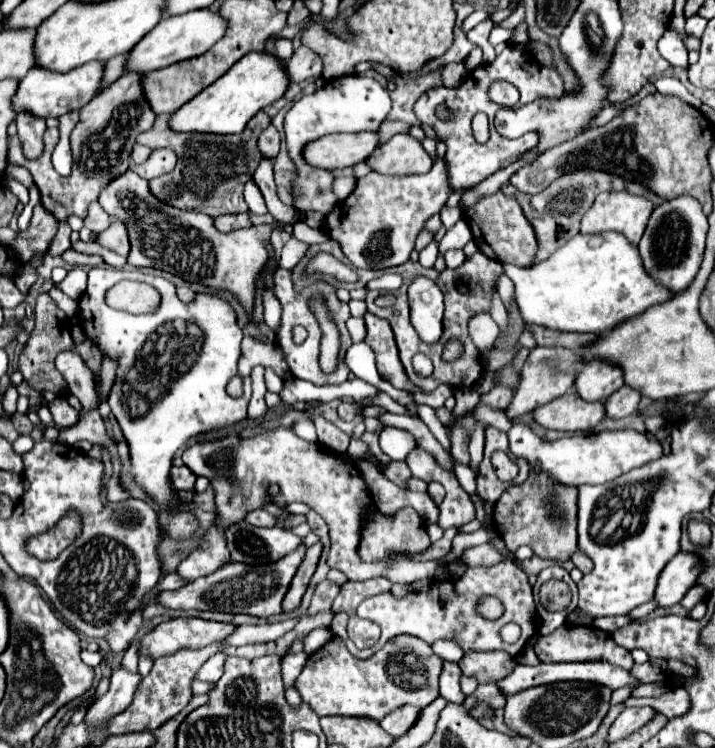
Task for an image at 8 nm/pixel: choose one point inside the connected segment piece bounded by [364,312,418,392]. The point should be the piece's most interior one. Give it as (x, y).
(380, 338)

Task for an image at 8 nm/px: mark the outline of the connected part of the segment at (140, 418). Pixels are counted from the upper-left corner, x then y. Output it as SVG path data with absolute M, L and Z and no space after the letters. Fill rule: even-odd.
M102 266L88 272L88 288L78 302L78 320L88 338L104 354L120 360L108 404L130 444L130 460L136 482L156 504L164 508L174 506L176 494L168 486L168 472L176 450L200 432L232 426L246 418L252 396L250 378L244 378L244 394L240 398L230 398L226 394L226 384L238 374L240 342L244 336L236 322L238 318L234 308L228 300L212 292L198 292L192 302L181 302L176 296L174 284L159 275L148 276L138 270L126 272ZM118 280L140 280L154 286L162 294L158 312L136 316L106 306L104 294ZM174 318L182 318L182 322L198 326L202 338L190 340L194 342L192 348L168 354L168 360L164 362L154 358L150 364L150 356L144 352L144 346L152 340L152 334L156 334L166 322L174 322Z

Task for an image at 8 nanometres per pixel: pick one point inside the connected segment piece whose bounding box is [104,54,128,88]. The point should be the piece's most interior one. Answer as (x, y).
(115, 68)

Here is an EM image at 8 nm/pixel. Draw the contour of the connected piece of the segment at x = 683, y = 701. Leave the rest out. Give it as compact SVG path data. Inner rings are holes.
M676 686L660 698L629 697L622 704L624 707L650 706L656 708L658 712L662 712L666 718L676 718L676 716L682 716L690 710L690 696L682 686Z

